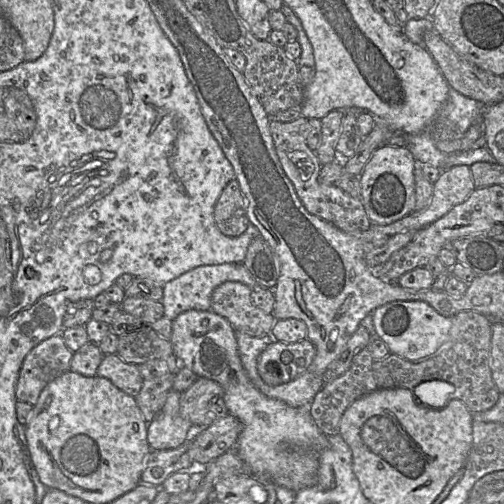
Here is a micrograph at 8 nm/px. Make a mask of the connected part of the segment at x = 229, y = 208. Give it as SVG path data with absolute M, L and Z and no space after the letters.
M236 178L220 194L214 207L214 219L218 229L229 237L240 236L248 228L246 200Z

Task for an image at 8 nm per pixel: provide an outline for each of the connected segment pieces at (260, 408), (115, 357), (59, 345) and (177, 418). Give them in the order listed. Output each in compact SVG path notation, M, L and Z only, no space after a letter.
M187 310L172 320L170 342L173 354L180 366L192 370L198 378L216 381L224 391L224 402L228 414L235 416L242 424L235 450L239 457L248 465L253 476L284 486L298 492L317 482L320 451L326 447L326 438L309 413L309 407L292 407L281 400L264 395L250 380L244 369L238 350L235 329L222 316L211 310Z
M117 353L104 355L96 374L109 379L118 389L133 397L139 394L144 381L138 366L125 362Z
M61 333L36 345L26 355L16 383L17 400L35 405L40 392L52 380L70 370L73 352Z
M170 390L159 414L148 424L147 440L151 450L168 450L181 446L195 431L180 414L180 392Z

